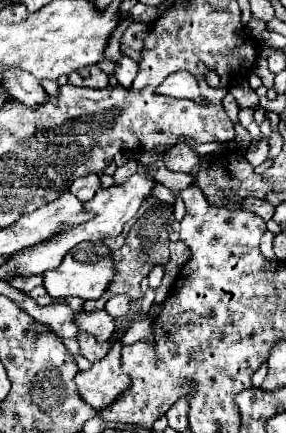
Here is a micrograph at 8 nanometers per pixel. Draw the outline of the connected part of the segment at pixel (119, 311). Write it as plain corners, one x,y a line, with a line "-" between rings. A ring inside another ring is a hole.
114,296
106,302
106,308
104,308
112,318
120,318
124,316
128,310
130,310
130,300
126,296

